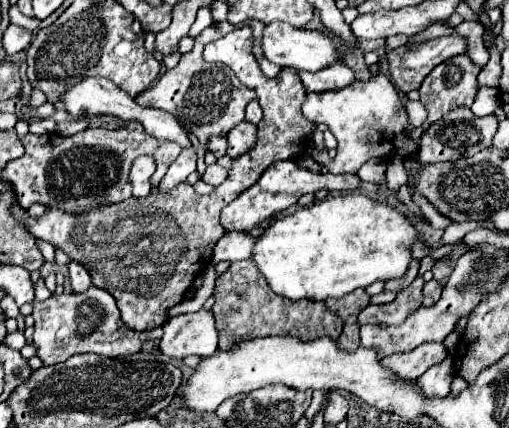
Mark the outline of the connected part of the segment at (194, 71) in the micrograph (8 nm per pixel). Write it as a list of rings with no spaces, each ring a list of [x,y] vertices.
[[[213,22],[211,26],[207,26],[195,38],[193,50],[183,54],[179,64],[173,70],[161,74],[155,86],[139,94],[135,102],[145,108],[161,108],[173,114],[183,128],[191,130],[199,138],[201,146],[207,144],[207,138],[211,134],[225,136],[239,120],[245,118],[245,106],[249,100],[255,98],[255,90],[241,84],[225,64],[211,64],[203,60],[203,46],[217,38],[223,38],[231,30],[235,30],[235,26],[229,22]]]

